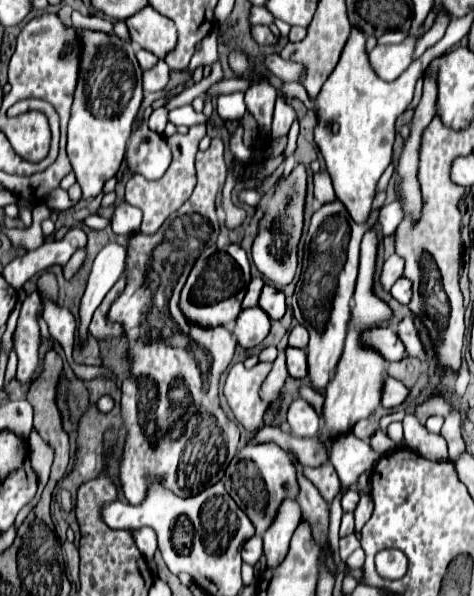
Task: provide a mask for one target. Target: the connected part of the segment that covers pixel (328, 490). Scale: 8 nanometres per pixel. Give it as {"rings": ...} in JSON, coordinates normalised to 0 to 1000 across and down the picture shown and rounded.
{"rings":[[[696,775],[671,782],[671,785],[654,785],[646,782],[641,785],[641,799],[675,822],[679,836],[696,846],[700,836],[717,826],[717,809],[713,809],[713,799],[709,799],[709,789]]]}

